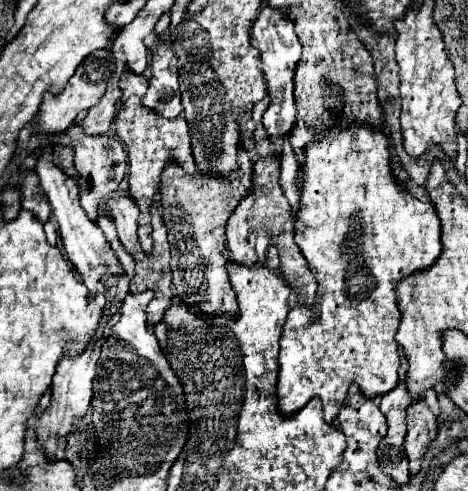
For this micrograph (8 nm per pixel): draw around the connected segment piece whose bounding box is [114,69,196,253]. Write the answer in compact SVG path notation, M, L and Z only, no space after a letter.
M126 69L120 77L120 87L124 91L124 95L120 99L120 103L124 107L118 111L114 125L116 125L116 135L120 137L122 145L126 147L126 153L130 159L128 161L130 163L130 175L128 175L130 195L136 199L140 213L142 213L142 221L138 223L138 239L140 239L142 251L148 253L152 249L152 239L150 239L152 229L150 229L150 221L148 221L148 209L154 201L154 195L158 193L162 167L170 161L178 161L188 173L196 171L192 145L190 145L190 127L184 117L166 119L156 109L148 109L142 105L142 97L148 89L148 79L144 75L136 75Z

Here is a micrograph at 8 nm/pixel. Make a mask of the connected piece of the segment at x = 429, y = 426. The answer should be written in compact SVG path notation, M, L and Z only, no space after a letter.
M424 399L420 403L412 403L406 413L408 413L406 417L408 435L406 435L404 449L410 461L410 473L414 475L420 469L420 457L426 453L438 429L436 429L436 417Z

